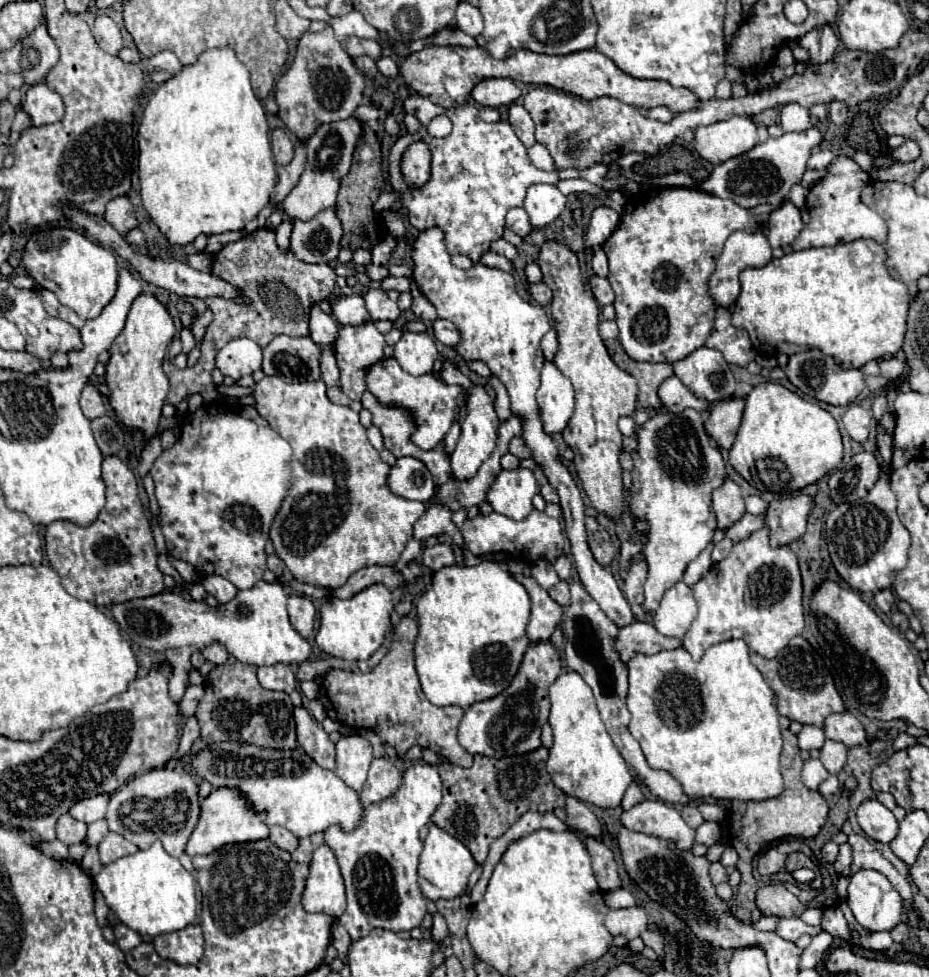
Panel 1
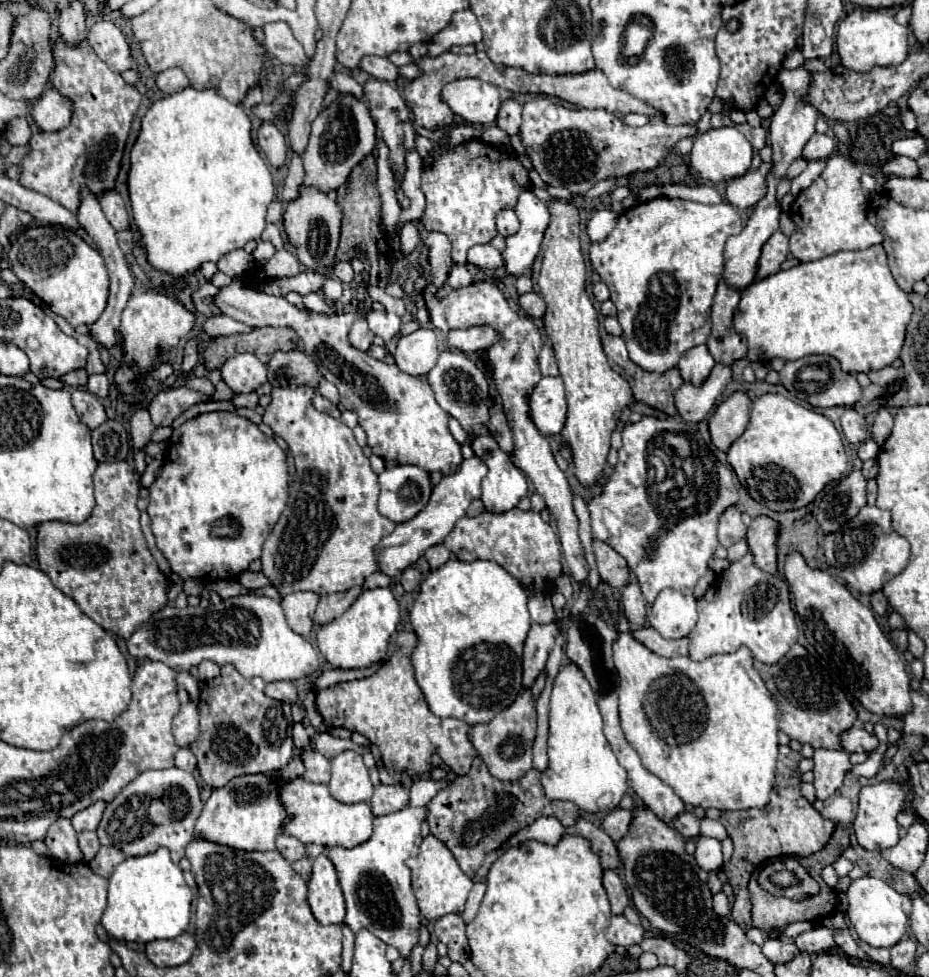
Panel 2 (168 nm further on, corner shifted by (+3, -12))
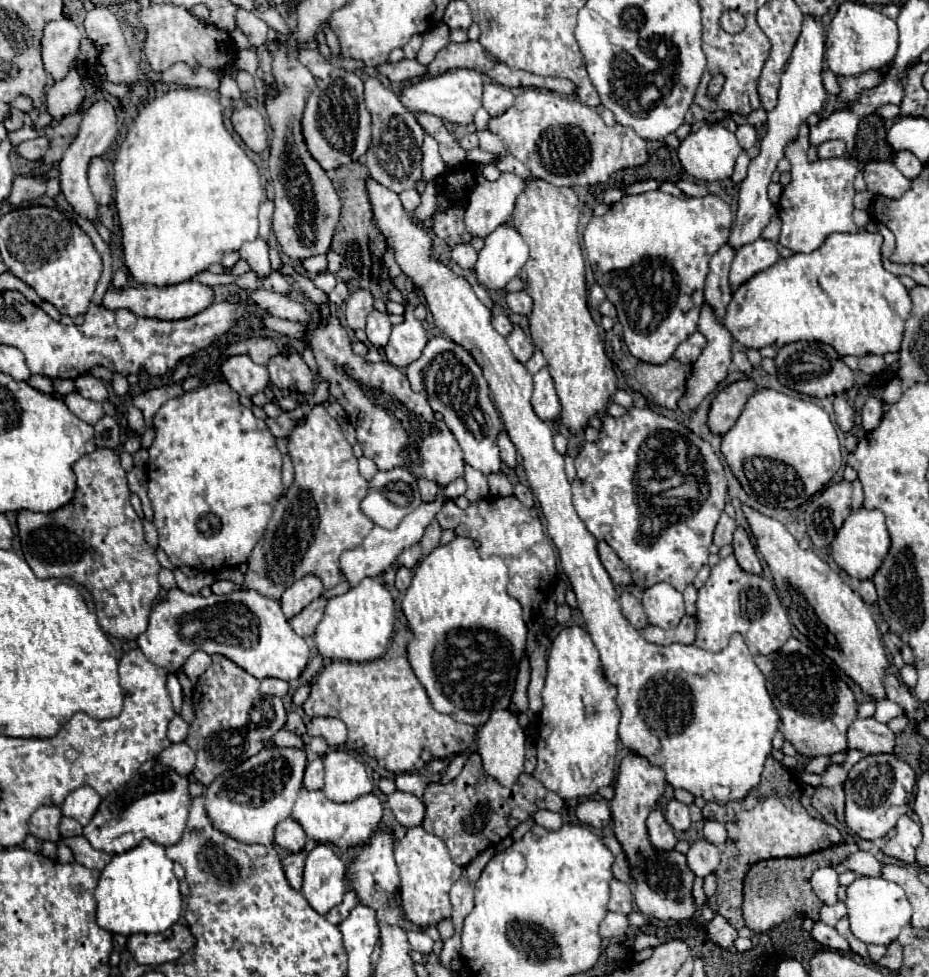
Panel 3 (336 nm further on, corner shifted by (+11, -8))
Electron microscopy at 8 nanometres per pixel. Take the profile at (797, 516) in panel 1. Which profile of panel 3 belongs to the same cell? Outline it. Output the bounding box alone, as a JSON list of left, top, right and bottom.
[732,527,762,575]

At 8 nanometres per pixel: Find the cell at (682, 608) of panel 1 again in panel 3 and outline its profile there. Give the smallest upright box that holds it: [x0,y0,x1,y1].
[642,583,686,629]

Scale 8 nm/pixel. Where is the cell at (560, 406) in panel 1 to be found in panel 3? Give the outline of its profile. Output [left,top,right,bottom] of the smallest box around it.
[532,369,560,421]

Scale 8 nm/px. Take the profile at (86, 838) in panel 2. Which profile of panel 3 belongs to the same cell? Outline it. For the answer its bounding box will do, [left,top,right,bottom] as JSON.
[60,817,82,837]

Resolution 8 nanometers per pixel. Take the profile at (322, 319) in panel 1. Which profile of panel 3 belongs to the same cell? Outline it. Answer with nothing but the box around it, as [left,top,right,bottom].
[240,239,272,277]

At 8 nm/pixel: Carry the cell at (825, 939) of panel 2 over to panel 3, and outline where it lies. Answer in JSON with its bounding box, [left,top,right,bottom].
[810,921,850,951]

